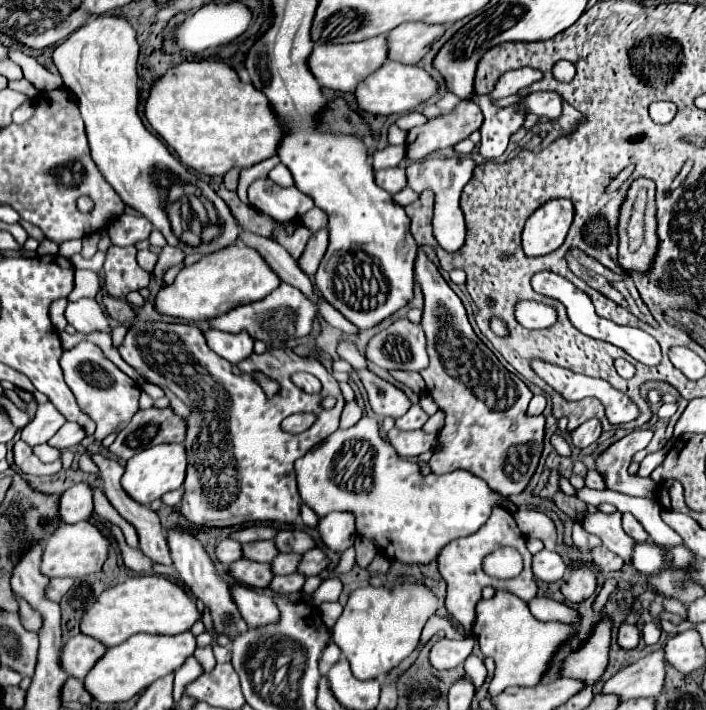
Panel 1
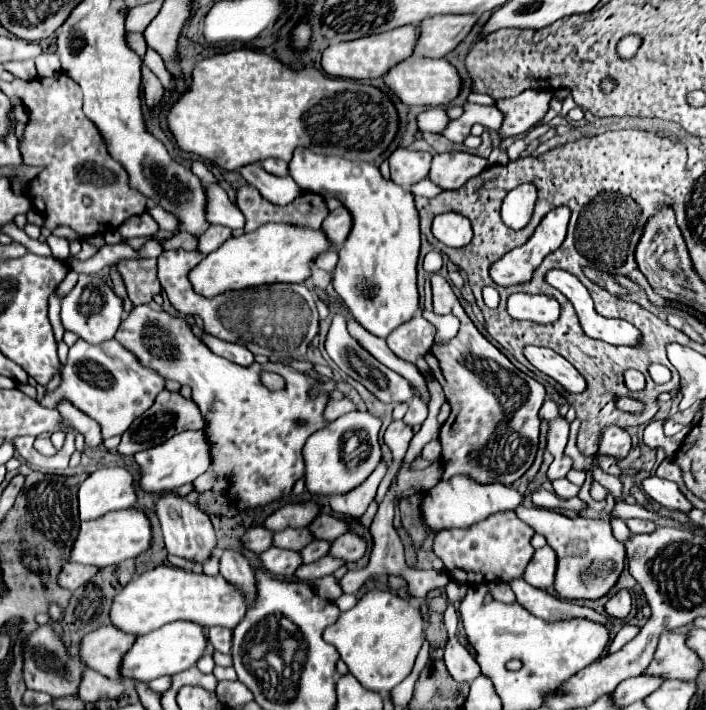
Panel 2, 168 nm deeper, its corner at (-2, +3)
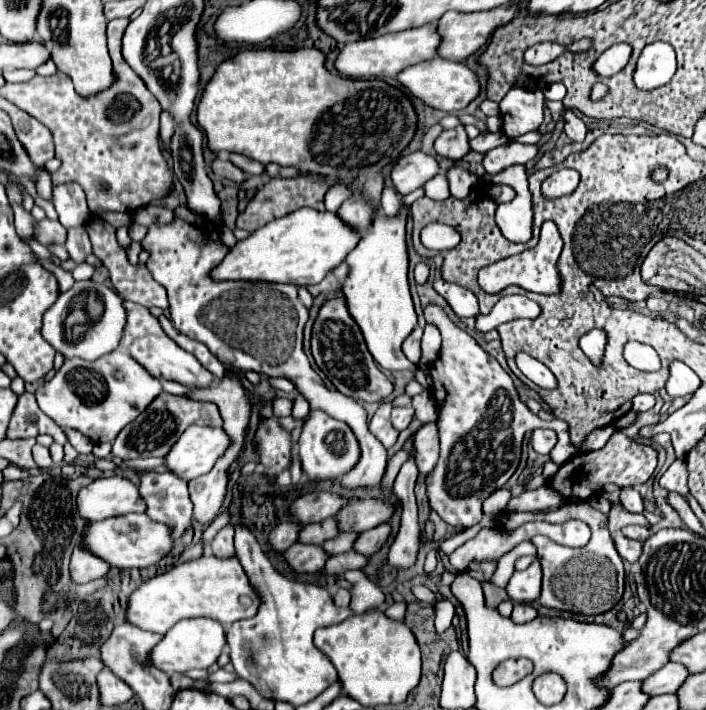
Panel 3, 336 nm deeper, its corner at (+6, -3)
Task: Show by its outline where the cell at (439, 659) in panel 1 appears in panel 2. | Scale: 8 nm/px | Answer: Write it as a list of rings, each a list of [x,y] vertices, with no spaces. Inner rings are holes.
[[[447,618],[445,626],[449,634],[447,646],[445,646],[445,666],[457,682],[471,682],[481,672],[479,664],[457,638],[457,618]]]

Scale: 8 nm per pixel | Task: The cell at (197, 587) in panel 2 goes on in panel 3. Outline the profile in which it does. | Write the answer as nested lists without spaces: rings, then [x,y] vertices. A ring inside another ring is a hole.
[[[215,554],[201,556],[197,560],[187,560],[177,564],[165,574],[159,574],[135,590],[129,598],[127,620],[143,630],[165,634],[183,618],[209,616],[217,618],[223,626],[231,626],[235,620],[251,618],[261,606],[261,596],[249,584],[237,556],[217,558]]]

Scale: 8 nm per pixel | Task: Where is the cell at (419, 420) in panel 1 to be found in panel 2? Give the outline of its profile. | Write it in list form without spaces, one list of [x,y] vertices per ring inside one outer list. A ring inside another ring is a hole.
[[[413,396],[413,400],[409,400],[409,410],[403,422],[409,426],[421,426],[425,418],[427,418],[427,402],[419,396]]]

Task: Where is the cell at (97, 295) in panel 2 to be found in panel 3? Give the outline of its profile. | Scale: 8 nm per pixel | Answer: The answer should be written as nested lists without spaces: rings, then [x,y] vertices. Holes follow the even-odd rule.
[[[93,280],[75,282],[69,292],[59,294],[57,302],[43,316],[43,338],[65,358],[97,360],[119,348],[125,326],[125,308],[119,294]]]

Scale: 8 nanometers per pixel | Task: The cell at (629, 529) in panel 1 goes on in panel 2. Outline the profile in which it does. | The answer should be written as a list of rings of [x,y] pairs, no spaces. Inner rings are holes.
[[[629,518],[627,520],[627,526],[633,534],[645,534],[645,532],[653,532],[655,530],[655,524],[649,522],[649,520],[639,520],[639,518]]]

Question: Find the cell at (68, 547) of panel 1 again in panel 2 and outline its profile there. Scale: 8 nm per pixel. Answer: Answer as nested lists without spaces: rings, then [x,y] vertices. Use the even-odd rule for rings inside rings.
[[[127,508],[127,510],[109,512],[97,520],[81,524],[77,540],[71,548],[67,562],[79,562],[79,564],[91,564],[97,568],[107,568],[107,566],[119,564],[127,558],[137,558],[141,552],[145,552],[149,548],[149,540],[151,540],[151,524],[143,510]]]

